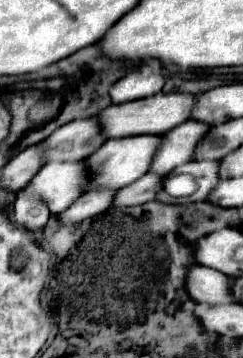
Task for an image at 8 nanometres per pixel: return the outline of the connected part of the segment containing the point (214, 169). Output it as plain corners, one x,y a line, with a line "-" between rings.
192,160
192,162
184,164
184,166
178,166
176,170
172,170
170,176
174,176
174,174
192,174
198,180
198,190
192,196
188,196
188,198
172,198
164,190
160,190
156,200
160,200
160,202
174,202
174,204
188,204
188,202
206,200
208,194
222,180
220,162
212,162
212,160

